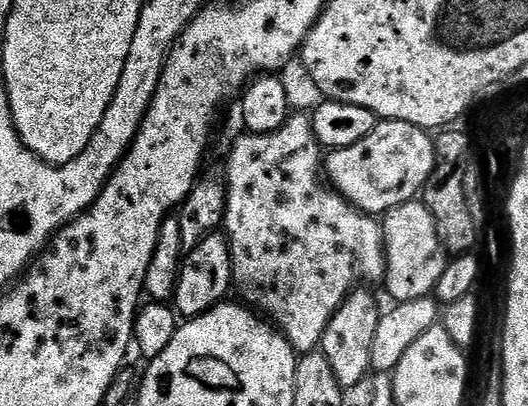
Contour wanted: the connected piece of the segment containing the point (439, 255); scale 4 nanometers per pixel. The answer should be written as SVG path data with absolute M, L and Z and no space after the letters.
M424 202L404 203L386 211L383 216L385 237L385 277L383 287L389 290L394 304L430 298L436 292L439 277L447 262L447 252L437 236L435 221Z

